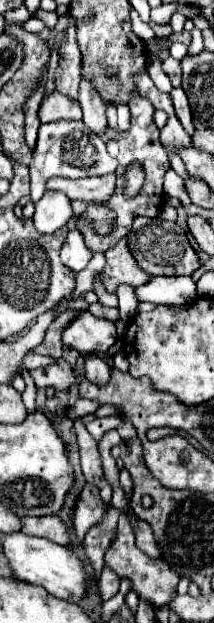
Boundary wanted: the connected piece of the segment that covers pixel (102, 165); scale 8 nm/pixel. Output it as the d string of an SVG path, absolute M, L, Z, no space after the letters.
M52 121L42 123L38 129L38 143L34 149L34 159L30 163L30 179L32 179L32 205L44 195L46 181L54 175L58 177L92 177L92 175L106 175L114 173L118 167L118 161L110 157L106 151L106 143L94 135L82 121Z

